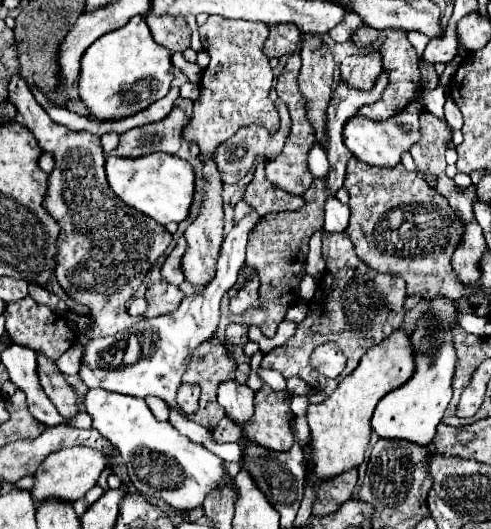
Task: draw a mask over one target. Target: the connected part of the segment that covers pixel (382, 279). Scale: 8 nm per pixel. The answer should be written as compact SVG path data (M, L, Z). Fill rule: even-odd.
M324 232L322 236L322 254L326 260L326 274L322 276L318 290L314 294L314 304L310 304L310 314L306 316L304 322L298 324L296 334L280 348L268 352L262 358L262 368L272 368L278 370L284 378L300 376L306 380L312 388L318 388L326 394L332 394L336 386L342 382L344 376L348 376L360 362L362 354L390 336L396 328L400 328L404 320L404 298L406 298L406 286L400 276L390 276L390 274L380 274L354 254L352 242L346 236L346 232L340 234L328 234ZM324 342L336 342L342 352L348 356L348 364L344 372L330 380L322 376L318 370L310 366L310 354L318 344Z

